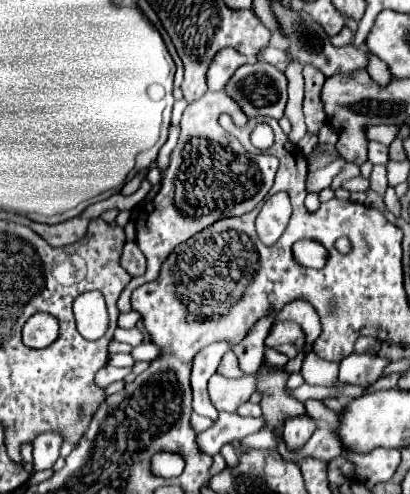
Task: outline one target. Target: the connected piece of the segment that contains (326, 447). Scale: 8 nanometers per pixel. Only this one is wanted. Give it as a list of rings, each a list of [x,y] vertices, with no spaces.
[[[315,430],[313,438],[309,442],[305,442],[305,446],[301,446],[301,450],[297,450],[297,454],[289,454],[289,448],[285,446],[285,440],[281,436],[281,446],[277,450],[283,454],[285,460],[293,460],[293,462],[301,462],[309,456],[323,458],[323,462],[331,462],[335,456],[339,456],[343,452],[339,438],[331,430]]]

